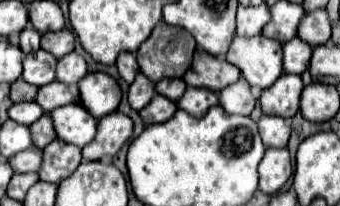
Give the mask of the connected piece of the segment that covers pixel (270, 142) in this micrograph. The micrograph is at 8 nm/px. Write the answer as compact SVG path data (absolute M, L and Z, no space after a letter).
M263 116L259 120L259 134L267 148L285 148L289 140L289 124L279 116Z

